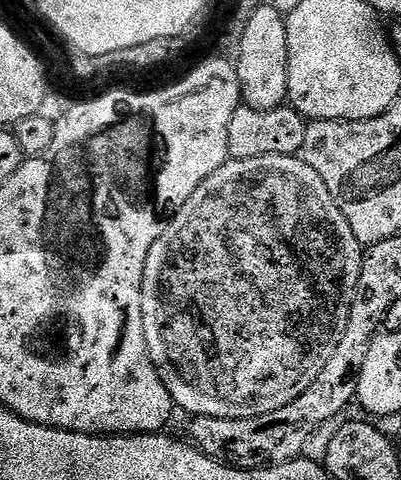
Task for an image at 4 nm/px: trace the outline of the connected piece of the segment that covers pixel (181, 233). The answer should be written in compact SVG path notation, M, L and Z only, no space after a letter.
M293 155L228 158L227 163L221 165L217 173L210 175L197 189L197 193L193 193L193 197L189 197L189 201L185 201L183 208L172 217L163 230L163 236L155 242L153 249L149 249L149 257L145 261L141 297L145 341L153 365L169 389L176 408L180 412L188 411L191 417L204 415L218 419L248 419L273 413L273 409L281 409L289 405L289 401L301 397L301 393L305 393L305 389L317 381L321 369L329 365L329 357L333 357L333 349L337 349L337 341L341 341L341 333L345 333L357 281L361 277L364 254L364 244L353 237L353 229L349 229L349 221L345 221L329 189L325 189L325 181L321 181L321 177L317 177L314 169L304 163L302 158Z

